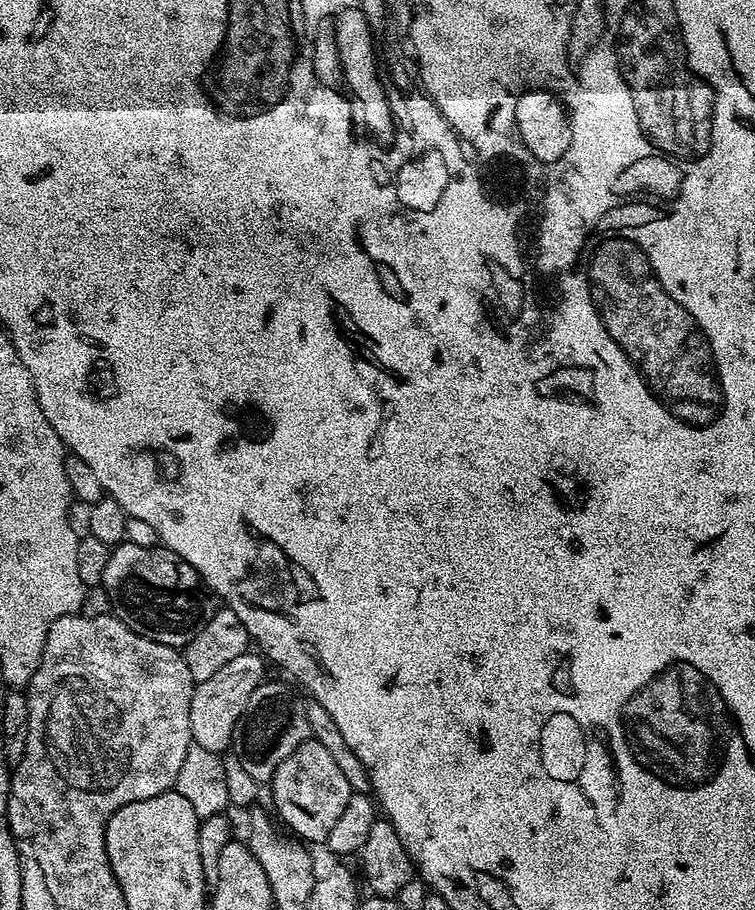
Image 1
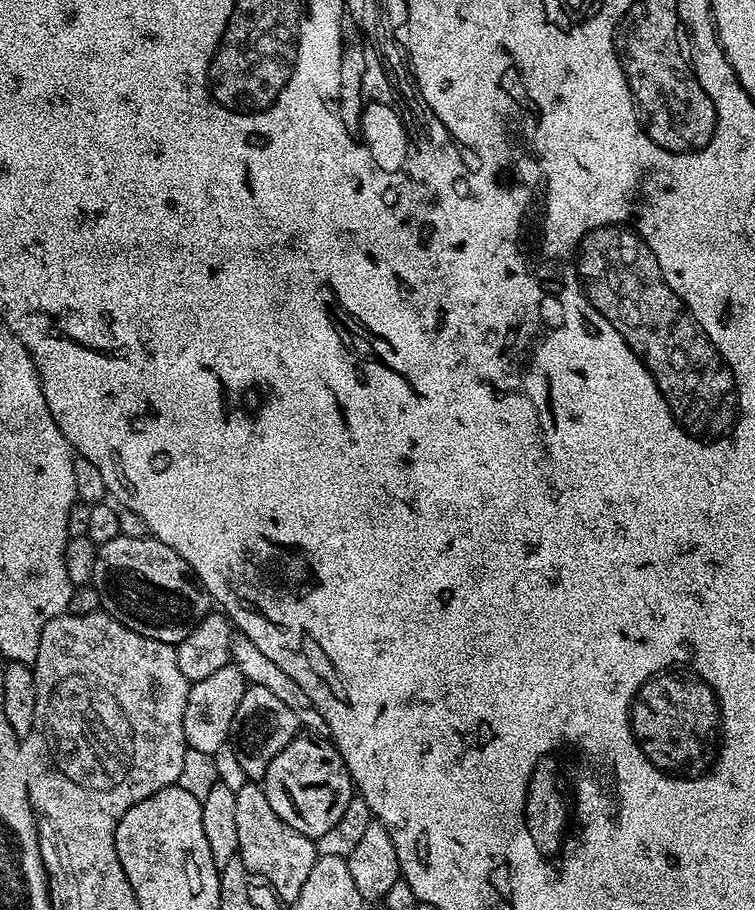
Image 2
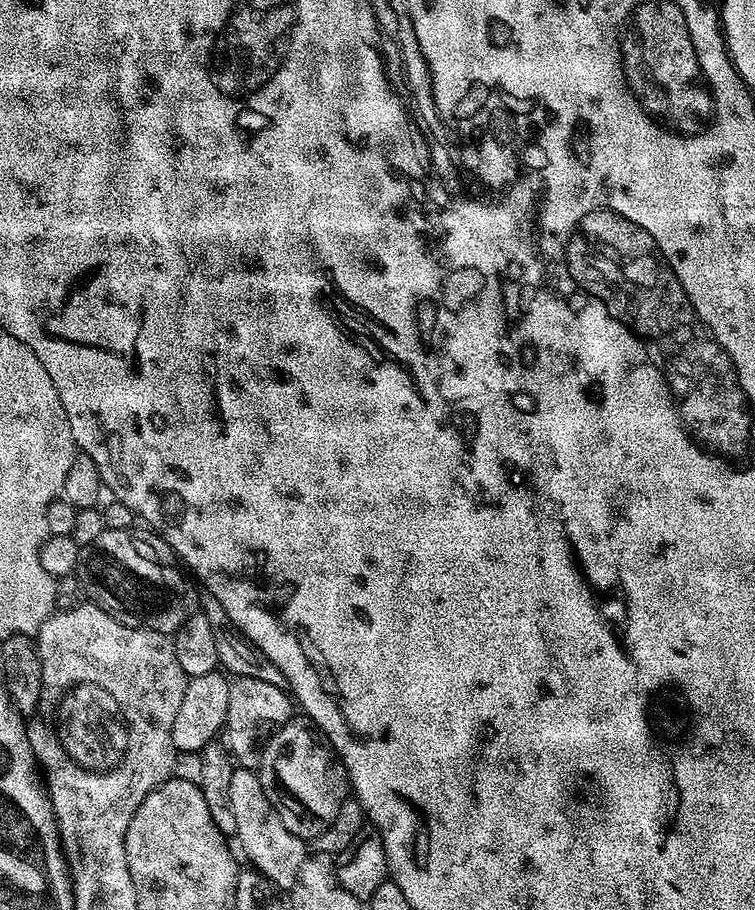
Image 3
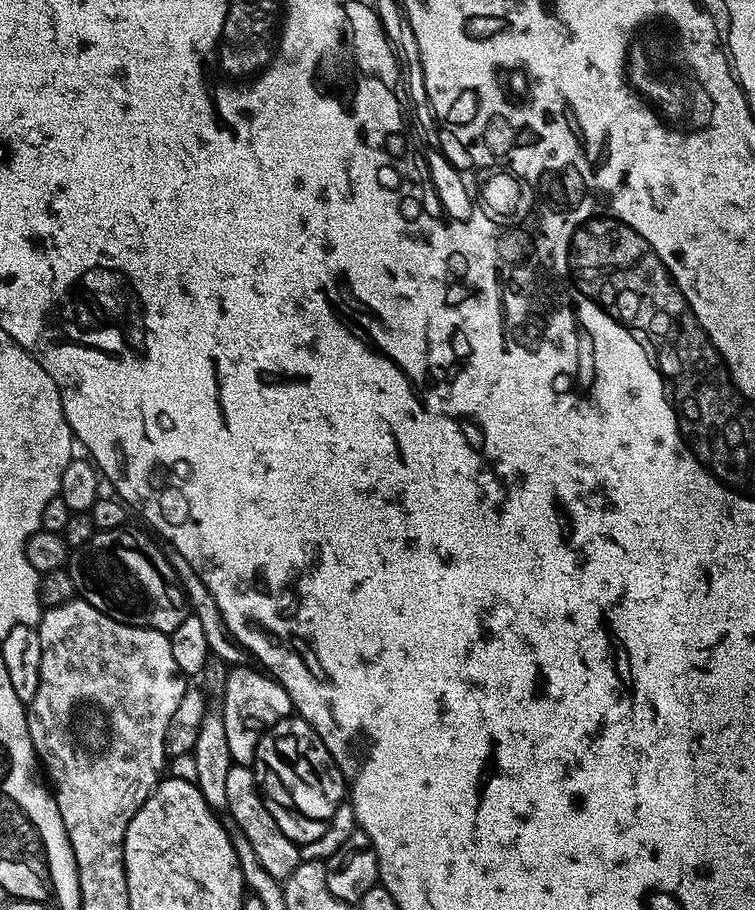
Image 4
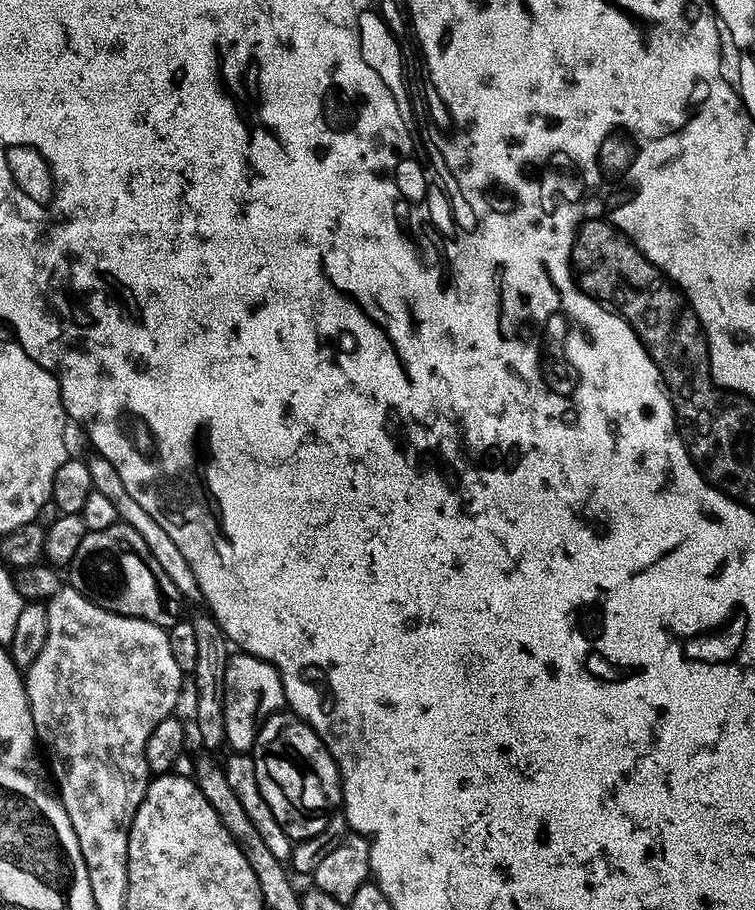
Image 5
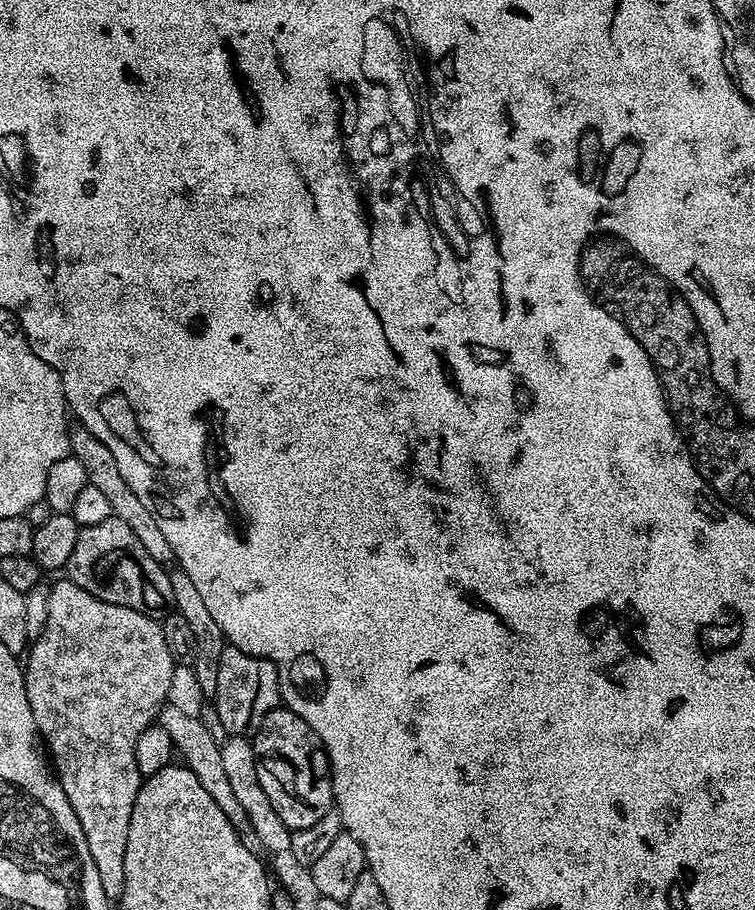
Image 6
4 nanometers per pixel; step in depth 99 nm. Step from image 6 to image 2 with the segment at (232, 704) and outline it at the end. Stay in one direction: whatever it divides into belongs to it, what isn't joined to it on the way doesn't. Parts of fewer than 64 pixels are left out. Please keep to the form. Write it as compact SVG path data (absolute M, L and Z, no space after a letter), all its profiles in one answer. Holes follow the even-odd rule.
M263 686L245 687L242 702L238 702L238 711L234 714L234 722L230 722L228 744L232 748L232 756L236 764L245 772L252 782L263 781L270 762L301 731L294 710L287 708L275 694L270 694Z

